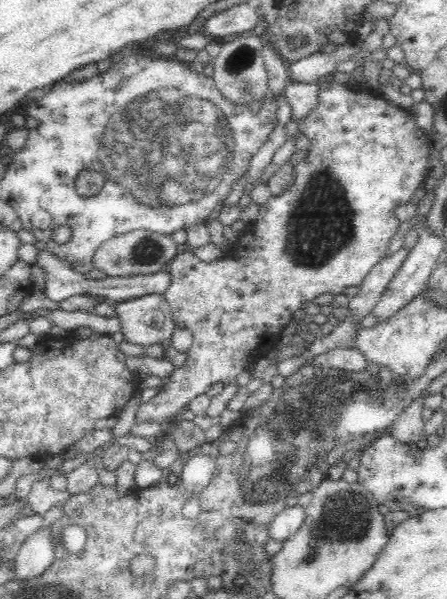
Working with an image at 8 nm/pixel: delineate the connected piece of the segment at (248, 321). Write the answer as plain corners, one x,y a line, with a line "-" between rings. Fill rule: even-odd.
331,82
329,87
320,90
317,106
311,110
311,113
303,118
296,119
298,132
303,133
309,140
306,157
294,166
293,183
278,196
272,195
267,199
265,204
260,206
257,220
252,222
249,227
241,232
240,238
229,247
228,254
221,259
212,262
201,261
193,252
183,252
175,256
167,266
167,271
171,275
171,284
164,292
165,300
172,312
174,323
181,327
188,328
192,332
192,345
187,352
187,358
180,367
175,367
170,374
170,381
166,389
157,393
147,402
140,402
137,407
134,423
152,423
167,424
179,413
186,410
187,405
195,396
206,393
212,384
222,382
223,385
235,382
239,373
248,371
248,366
263,355
268,347
275,345
279,340
279,334
283,327
292,320
295,311
298,308
304,309
309,302
312,302
317,296
331,292
331,294
342,294
345,288
351,286
357,288
367,273
383,258
387,245
399,228
399,219
391,215
391,210
395,206
401,206
411,200
413,192
423,186
427,178
427,167
429,166
430,156
430,135
424,132
415,124
415,119
411,116
408,109
391,104
382,96
371,94
367,88
362,85
356,87
346,87
341,83

